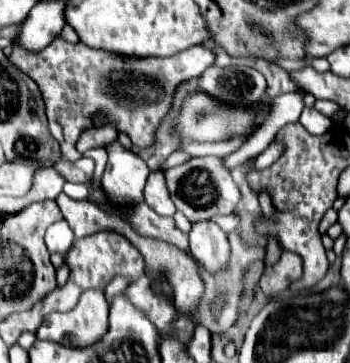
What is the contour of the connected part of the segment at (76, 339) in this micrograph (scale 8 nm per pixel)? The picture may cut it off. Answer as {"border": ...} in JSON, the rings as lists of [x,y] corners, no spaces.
{"border":[[[90,289],[90,291],[82,293],[82,297],[74,309],[70,309],[66,313],[58,313],[58,311],[50,313],[50,317],[46,317],[46,321],[42,321],[36,335],[38,335],[38,339],[54,341],[60,345],[90,347],[106,335],[106,327],[108,327],[108,303],[104,299],[104,293]]]}

